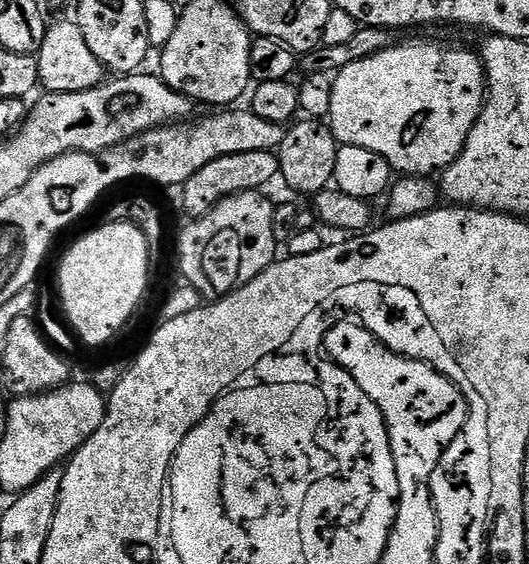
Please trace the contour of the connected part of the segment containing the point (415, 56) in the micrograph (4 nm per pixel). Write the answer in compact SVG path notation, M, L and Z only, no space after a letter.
M428 40L396 42L378 54L370 54L370 58L350 62L350 66L335 73L332 85L334 94L330 94L326 120L337 141L382 154L393 173L404 178L428 178L431 172L443 173L456 161L466 146L466 138L470 138L470 130L474 130L474 122L478 122L486 95L484 62L475 51L443 48Z

